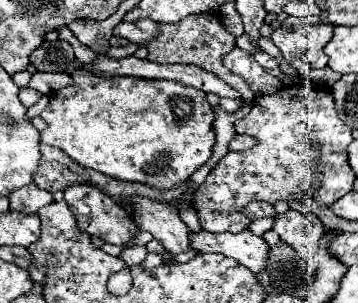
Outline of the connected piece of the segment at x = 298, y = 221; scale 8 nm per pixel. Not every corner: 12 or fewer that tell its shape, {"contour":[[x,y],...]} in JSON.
{"contour":[[289,209],[273,229],[301,259],[315,251],[323,225]]}

